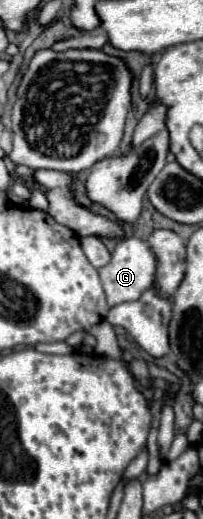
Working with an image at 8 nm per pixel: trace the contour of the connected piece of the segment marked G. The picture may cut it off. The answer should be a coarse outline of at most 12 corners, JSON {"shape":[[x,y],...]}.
{"shape":[[137,236],[99,268],[109,306],[155,284],[157,256]]}

